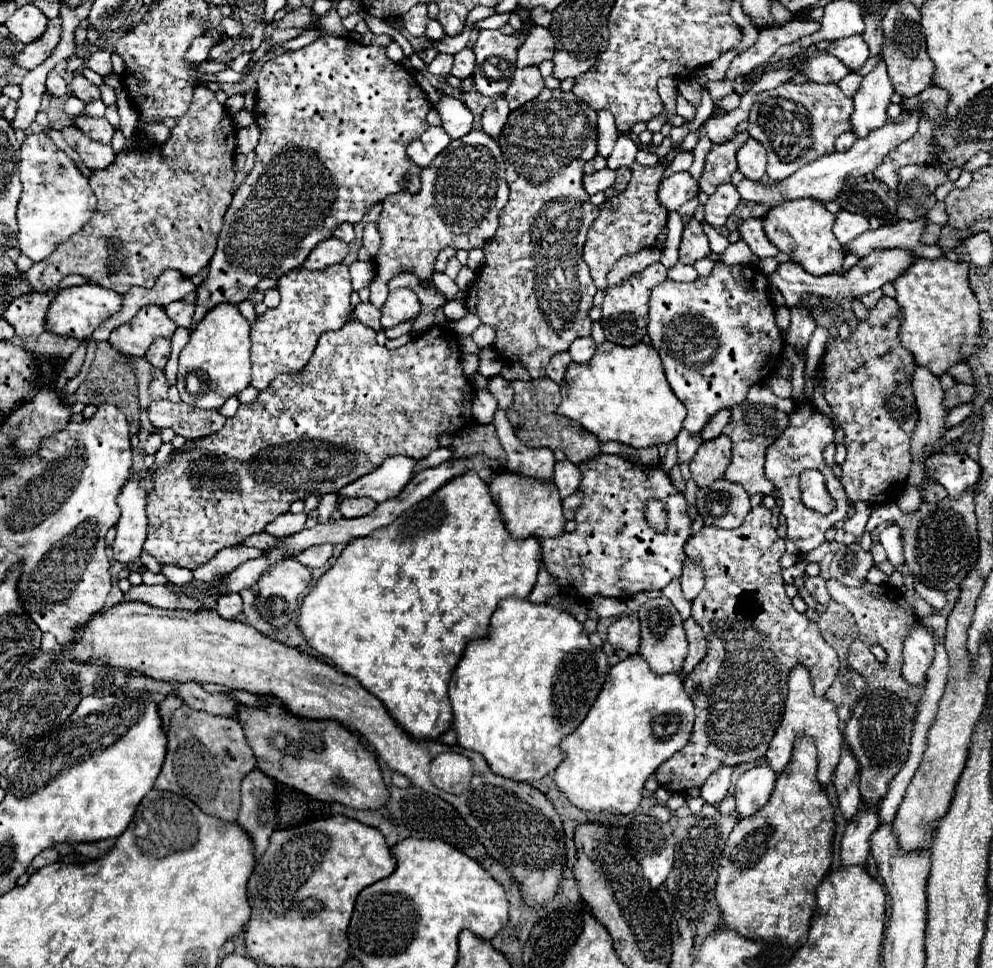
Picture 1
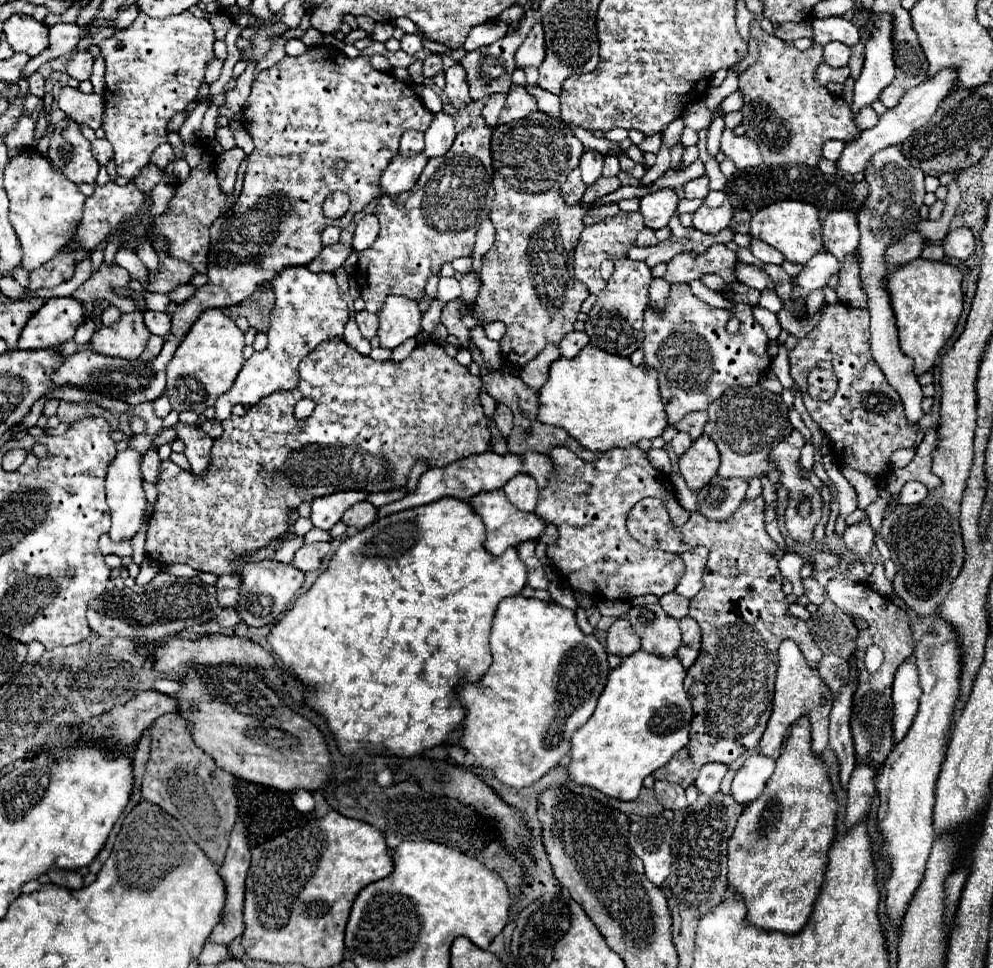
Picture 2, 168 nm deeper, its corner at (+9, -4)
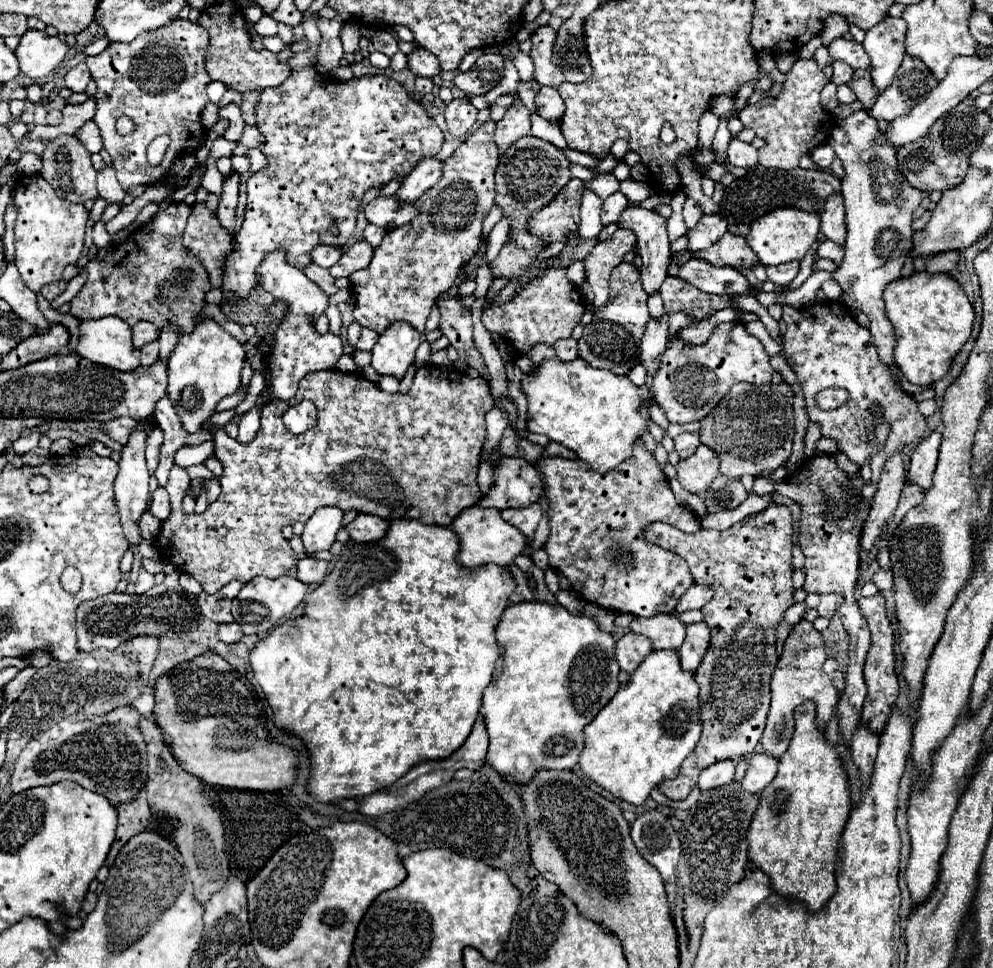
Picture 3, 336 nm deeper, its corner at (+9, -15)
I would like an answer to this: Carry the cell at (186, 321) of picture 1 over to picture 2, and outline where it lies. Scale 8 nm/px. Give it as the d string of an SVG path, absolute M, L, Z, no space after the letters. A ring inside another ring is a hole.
M145 311L143 313L143 321L145 321L145 327L153 333L153 335L161 335L165 337L169 333L169 327L171 327L171 317L167 313L157 313L157 311Z

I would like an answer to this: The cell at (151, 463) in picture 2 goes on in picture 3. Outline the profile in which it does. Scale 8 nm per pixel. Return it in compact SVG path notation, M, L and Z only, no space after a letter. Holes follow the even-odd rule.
M157 486L157 490L153 492L153 502L151 502L151 512L159 518L159 520L165 520L171 512L171 506L169 506L169 494L165 492L163 486Z

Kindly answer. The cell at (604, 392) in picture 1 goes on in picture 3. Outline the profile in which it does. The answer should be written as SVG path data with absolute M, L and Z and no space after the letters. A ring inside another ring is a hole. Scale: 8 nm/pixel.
M557 358L547 360L537 368L533 376L523 376L523 390L529 400L527 428L537 434L545 434L549 440L571 448L581 460L585 460L593 470L607 472L631 456L633 444L649 430L649 406L653 398L647 386L635 386L627 376L617 376L609 370L591 368L583 358L571 362L559 362Z

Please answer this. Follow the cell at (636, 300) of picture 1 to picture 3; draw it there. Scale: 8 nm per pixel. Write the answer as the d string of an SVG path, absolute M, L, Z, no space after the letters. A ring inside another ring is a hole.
M621 262L611 272L611 294L609 302L595 310L593 320L583 328L579 340L579 356L595 368L607 368L613 374L627 374L641 356L641 336L649 320L647 294L641 286L641 274L627 262Z

